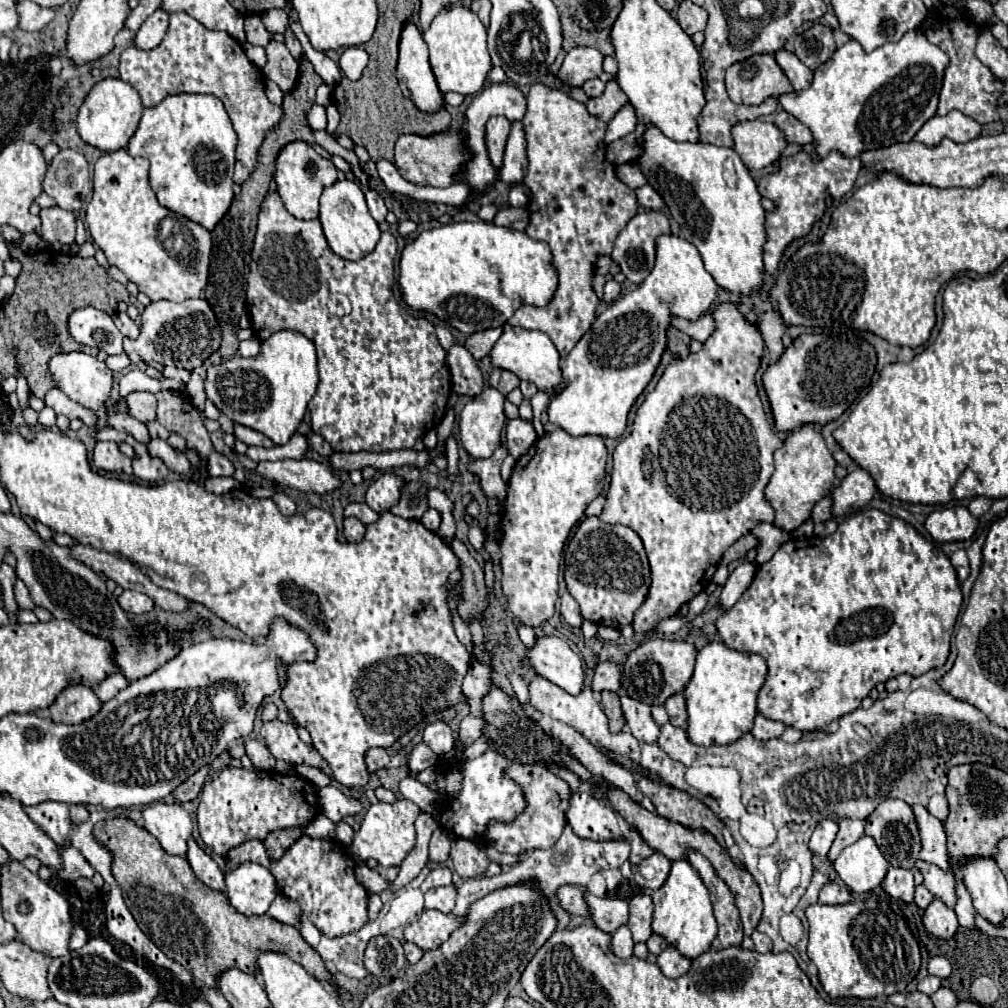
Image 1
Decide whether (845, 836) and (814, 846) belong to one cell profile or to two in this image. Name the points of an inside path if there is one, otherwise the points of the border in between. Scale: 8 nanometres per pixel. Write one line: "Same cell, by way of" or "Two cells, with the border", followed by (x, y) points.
Two cells, with the border (826, 856), (829, 853), (829, 850), (831, 849), (831, 846), (833, 845), (835, 838), (837, 837), (837, 832), (839, 831), (838, 823)

